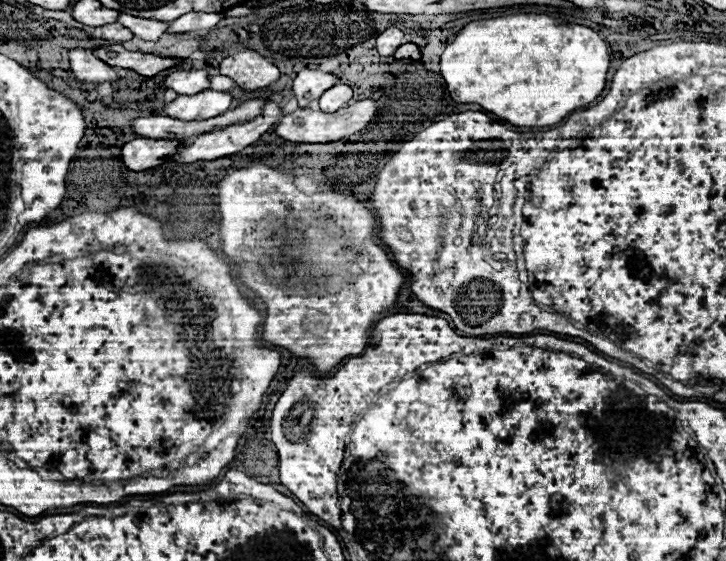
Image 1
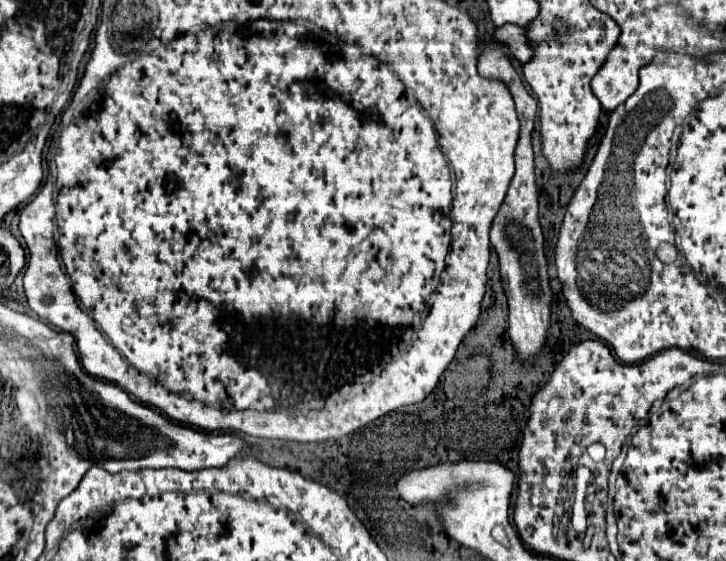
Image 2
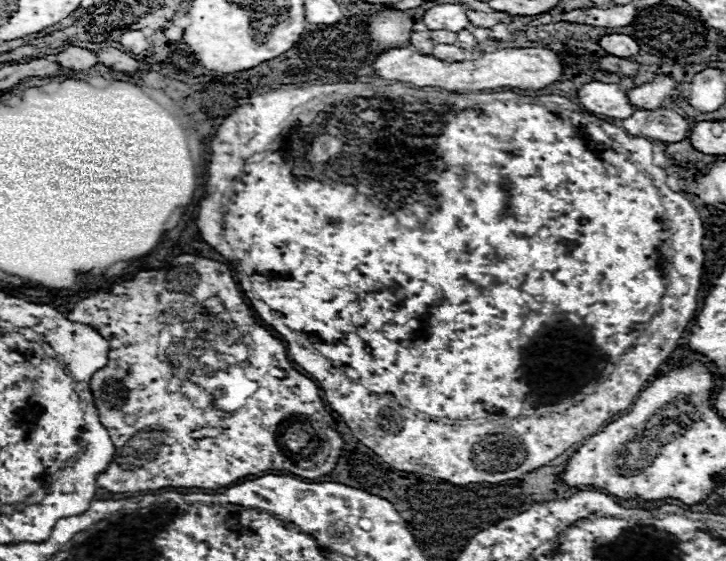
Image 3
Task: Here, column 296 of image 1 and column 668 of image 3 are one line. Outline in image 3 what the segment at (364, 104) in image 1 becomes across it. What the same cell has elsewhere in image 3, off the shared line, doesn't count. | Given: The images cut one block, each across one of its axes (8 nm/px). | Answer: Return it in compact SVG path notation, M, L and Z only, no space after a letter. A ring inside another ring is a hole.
M636 110L630 118L622 120L632 136L644 136L660 142L680 142L688 138L690 126L686 118L674 110Z

